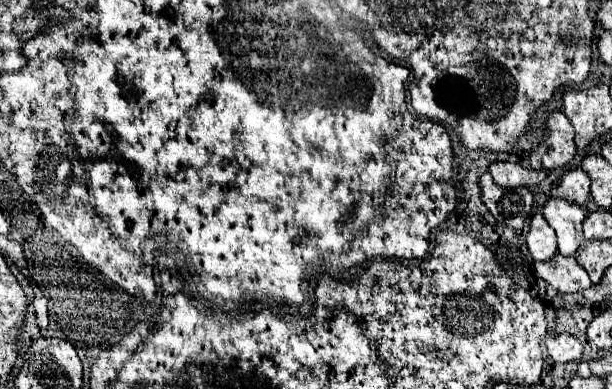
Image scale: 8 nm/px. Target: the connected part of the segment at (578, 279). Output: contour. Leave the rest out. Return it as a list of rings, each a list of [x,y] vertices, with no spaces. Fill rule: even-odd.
[[[556,253],[548,261],[534,263],[534,267],[536,267],[536,273],[544,281],[548,281],[554,289],[558,289],[562,293],[578,293],[578,291],[592,287],[592,281],[590,281],[586,269],[582,265],[578,265],[578,261],[574,261],[574,257]]]

